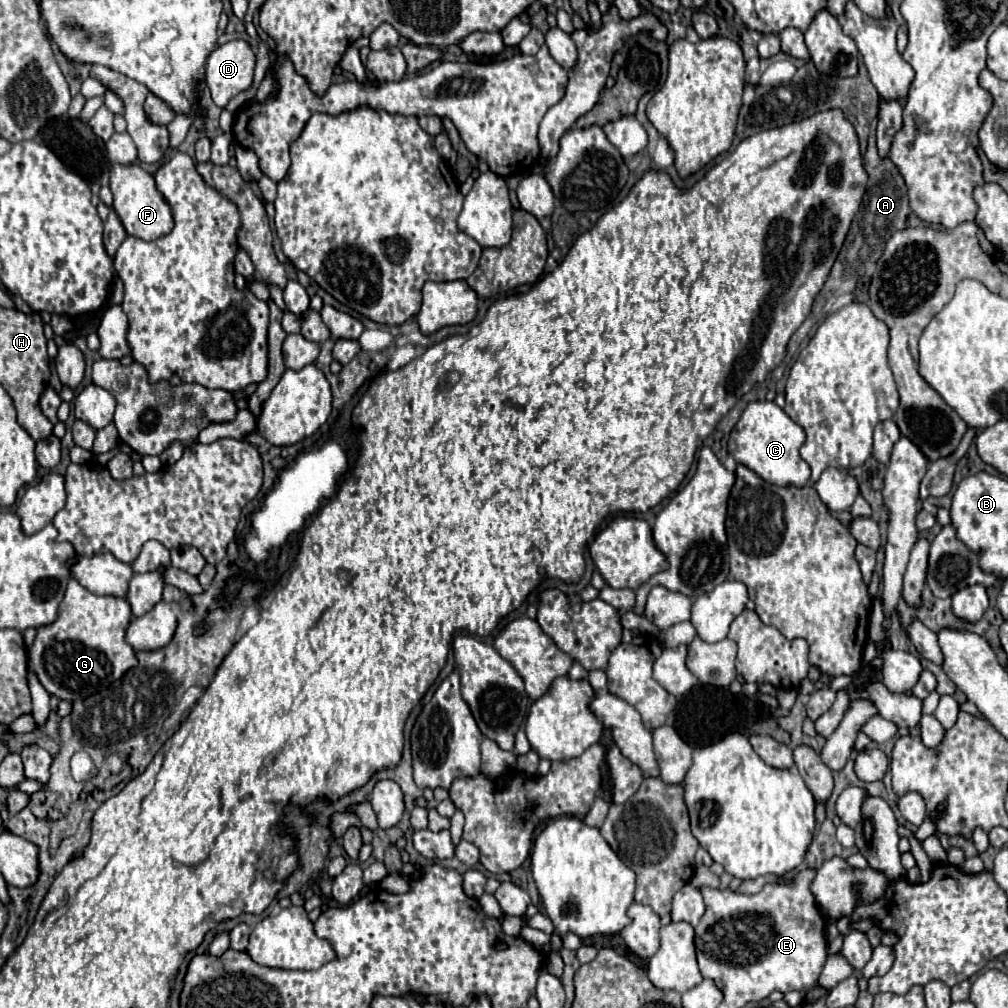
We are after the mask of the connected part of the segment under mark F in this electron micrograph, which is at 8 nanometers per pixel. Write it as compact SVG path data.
M112 163L110 165L110 191L114 195L112 207L118 213L128 235L144 239L144 241L154 241L172 231L174 223L172 223L172 213L170 213L168 203L164 201L162 193L156 189L152 175L140 169L138 165Z

